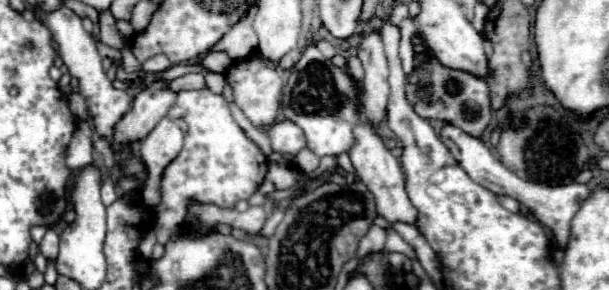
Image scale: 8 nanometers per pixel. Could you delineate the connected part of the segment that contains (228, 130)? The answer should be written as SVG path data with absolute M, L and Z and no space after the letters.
M208 88L178 92L168 116L182 118L188 124L188 132L180 156L168 164L162 176L162 202L156 208L154 226L160 244L166 244L168 238L182 228L186 200L234 208L238 200L248 200L258 190L268 172L266 156L234 122L224 96L212 94Z

